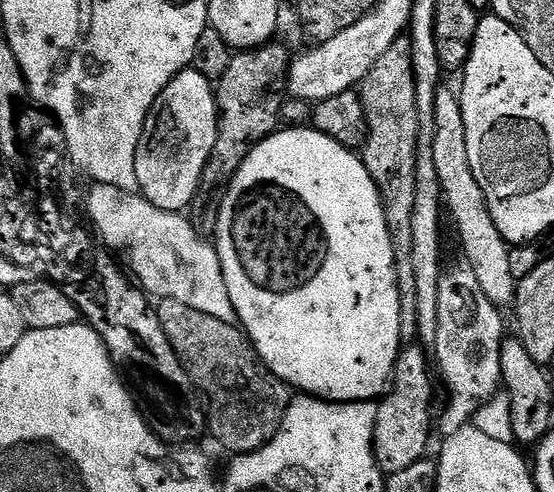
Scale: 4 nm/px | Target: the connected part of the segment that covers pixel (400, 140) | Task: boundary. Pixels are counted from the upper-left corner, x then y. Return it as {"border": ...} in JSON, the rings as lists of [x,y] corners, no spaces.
{"border":[[[401,36],[398,41],[391,43],[391,47],[387,47],[387,51],[383,51],[383,55],[379,55],[379,59],[371,67],[371,71],[365,80],[359,86],[359,96],[363,107],[365,108],[365,122],[369,128],[369,136],[365,138],[363,146],[363,160],[367,171],[371,175],[371,179],[375,183],[375,187],[381,196],[381,206],[383,207],[383,215],[387,219],[387,231],[391,235],[391,247],[395,255],[395,271],[397,272],[397,282],[399,283],[399,295],[401,296],[401,310],[399,311],[399,327],[401,328],[401,340],[405,343],[413,343],[418,340],[417,336],[417,320],[419,319],[419,299],[417,298],[417,288],[415,287],[415,270],[413,267],[413,216],[415,212],[415,191],[417,190],[417,136],[419,135],[419,107],[415,107],[415,75],[413,74],[413,48],[409,42],[408,36]]]}

